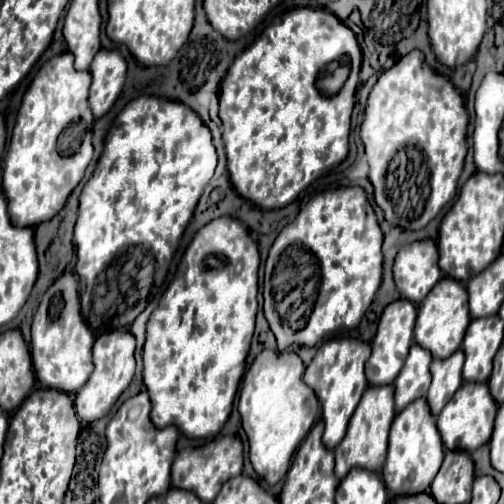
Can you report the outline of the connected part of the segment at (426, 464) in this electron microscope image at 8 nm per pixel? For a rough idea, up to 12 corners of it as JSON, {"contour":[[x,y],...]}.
{"contour":[[424,398],[392,424],[390,496],[426,492],[444,444]]}

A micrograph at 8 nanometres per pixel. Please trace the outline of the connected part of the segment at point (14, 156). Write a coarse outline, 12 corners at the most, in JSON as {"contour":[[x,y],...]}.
{"contour":[[66,52],[26,90],[2,168],[14,226],[52,220],[92,160],[58,154],[90,72]]}

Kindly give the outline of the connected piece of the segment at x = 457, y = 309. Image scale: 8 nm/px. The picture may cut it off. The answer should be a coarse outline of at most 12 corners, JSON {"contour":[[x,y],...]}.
{"contour":[[442,278],[418,308],[414,340],[444,360],[460,348],[468,292]]}

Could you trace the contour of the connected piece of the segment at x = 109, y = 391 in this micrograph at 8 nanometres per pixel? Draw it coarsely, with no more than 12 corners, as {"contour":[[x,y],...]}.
{"contour":[[98,336],[94,372],[76,392],[76,414],[104,418],[130,386],[136,340]]}

